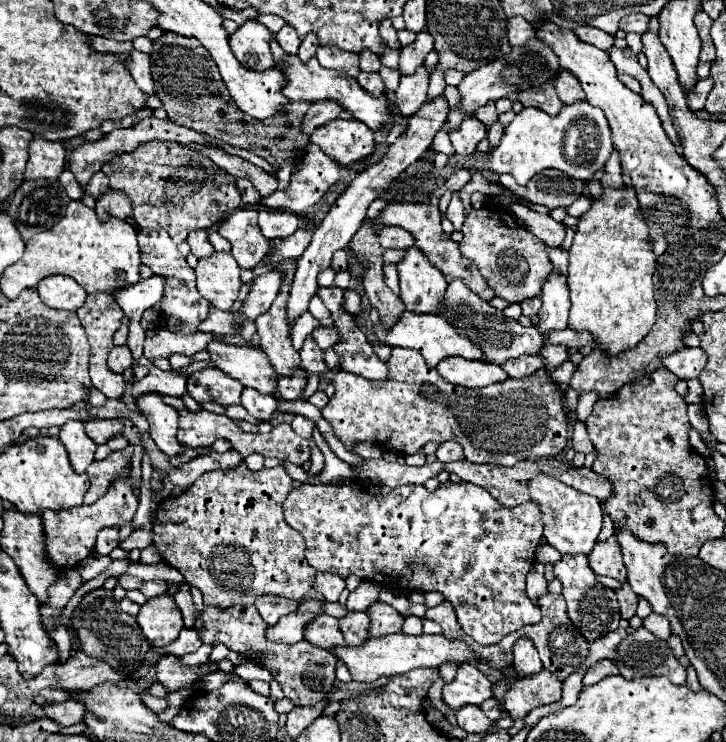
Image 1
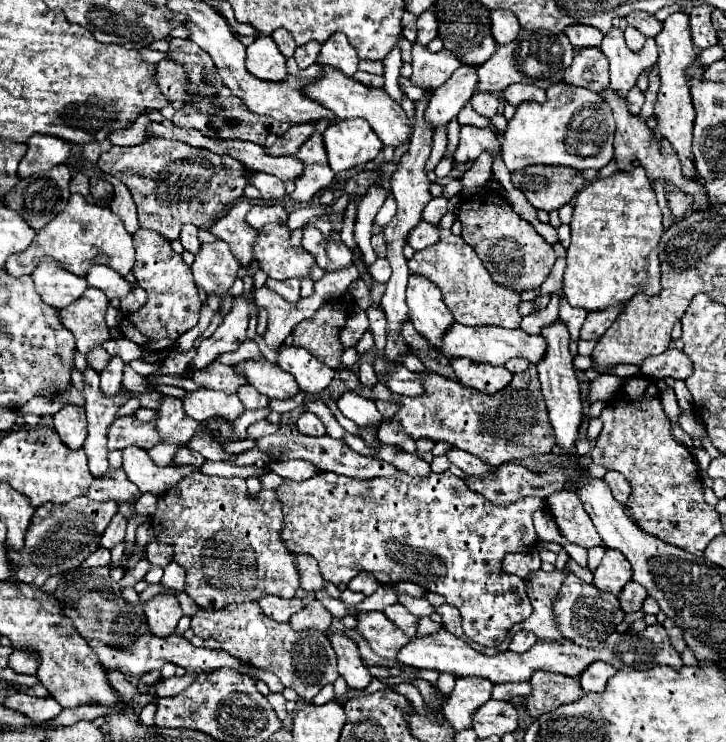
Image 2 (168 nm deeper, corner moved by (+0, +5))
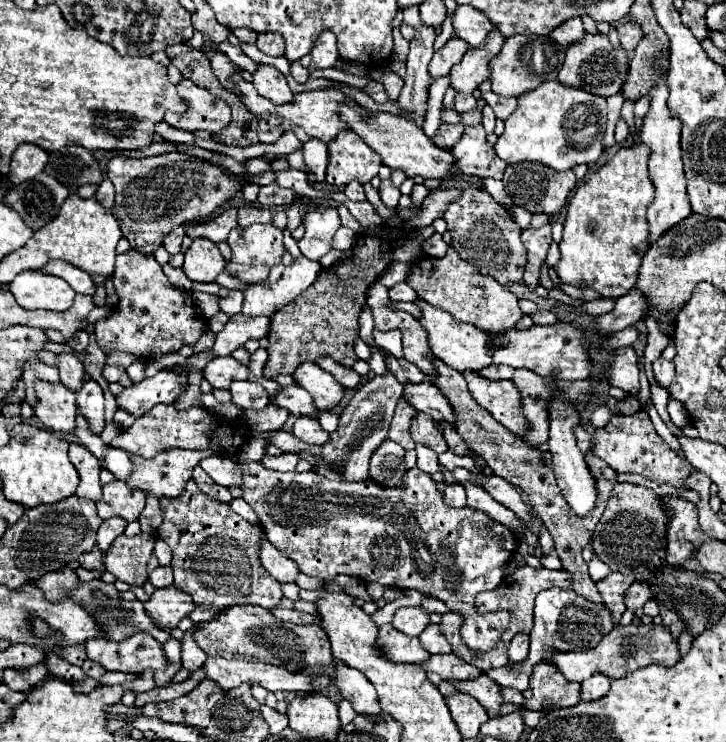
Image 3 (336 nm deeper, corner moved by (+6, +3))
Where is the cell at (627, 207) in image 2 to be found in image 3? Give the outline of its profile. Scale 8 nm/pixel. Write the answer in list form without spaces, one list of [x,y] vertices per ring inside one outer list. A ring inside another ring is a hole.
[[[644,143],[622,147],[604,167],[580,185],[568,205],[556,275],[574,287],[590,287],[602,297],[618,299],[638,281],[638,269],[648,251],[646,209],[652,203],[652,181],[646,171],[650,149]]]

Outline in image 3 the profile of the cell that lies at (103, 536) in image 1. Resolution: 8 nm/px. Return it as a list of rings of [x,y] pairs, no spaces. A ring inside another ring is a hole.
[[[112,517],[112,519],[102,521],[102,525],[100,525],[100,529],[98,529],[98,535],[96,535],[98,547],[100,547],[102,551],[106,551],[108,545],[110,545],[118,535],[124,533],[126,525],[128,525],[128,523],[126,523],[124,519],[120,519],[120,517]]]

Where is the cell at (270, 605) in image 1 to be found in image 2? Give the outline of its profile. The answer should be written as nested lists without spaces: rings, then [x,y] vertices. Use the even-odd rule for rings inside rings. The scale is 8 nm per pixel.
[[[264,595],[262,599],[258,599],[258,605],[262,607],[264,615],[268,615],[270,619],[278,621],[278,623],[286,623],[290,619],[292,613],[300,611],[306,601],[302,599],[278,599],[278,595]]]

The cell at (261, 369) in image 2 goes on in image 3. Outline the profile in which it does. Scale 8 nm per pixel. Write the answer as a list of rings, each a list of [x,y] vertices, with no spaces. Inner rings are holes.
[[[292,385],[292,387],[284,387],[280,395],[276,395],[272,399],[274,405],[280,405],[284,409],[288,409],[292,415],[296,417],[304,417],[304,415],[318,415],[318,409],[310,397],[308,391],[304,391],[300,385]]]

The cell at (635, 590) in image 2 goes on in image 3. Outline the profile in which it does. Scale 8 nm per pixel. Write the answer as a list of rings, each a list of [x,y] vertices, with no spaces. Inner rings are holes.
[[[634,581],[634,585],[632,585],[632,587],[628,589],[628,593],[626,593],[626,607],[638,611],[638,609],[642,609],[642,605],[644,605],[648,599],[652,599],[652,589],[650,589],[650,585],[648,585],[646,581]]]

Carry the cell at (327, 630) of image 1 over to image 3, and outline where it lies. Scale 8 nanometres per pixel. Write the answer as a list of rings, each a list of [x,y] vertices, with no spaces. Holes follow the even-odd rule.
[[[338,663],[334,685],[340,689],[342,697],[352,703],[356,713],[370,717],[372,721],[380,721],[382,709],[380,709],[380,703],[376,697],[376,689],[372,687],[372,683],[364,675],[360,675],[352,667]]]

